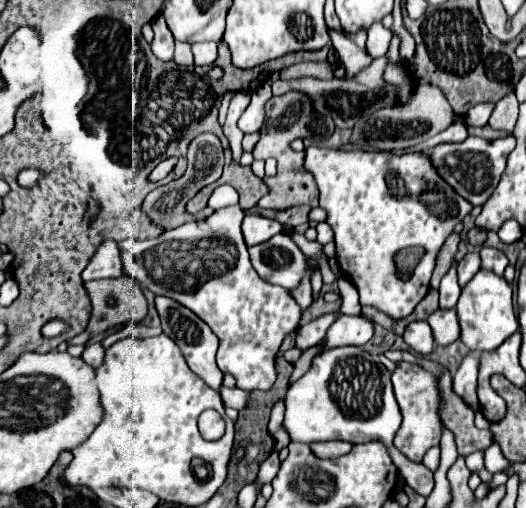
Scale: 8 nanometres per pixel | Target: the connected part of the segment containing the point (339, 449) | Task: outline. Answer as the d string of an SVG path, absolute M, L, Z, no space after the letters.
M314 442L314 444L310 444L310 450L318 458L330 458L330 460L348 454L350 448L352 448L350 442Z

